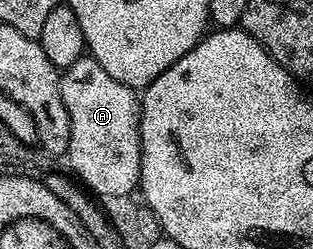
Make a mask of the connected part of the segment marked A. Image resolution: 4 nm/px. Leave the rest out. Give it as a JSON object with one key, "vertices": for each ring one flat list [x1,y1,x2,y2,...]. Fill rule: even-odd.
{"vertices":[[85,54,69,68,60,72,60,93,66,102,66,114,70,114,70,146,67,163,72,163,76,176,100,198,114,195,132,196,140,182,140,109,137,93,127,88,118,78,110,78,106,70,91,55]]}

